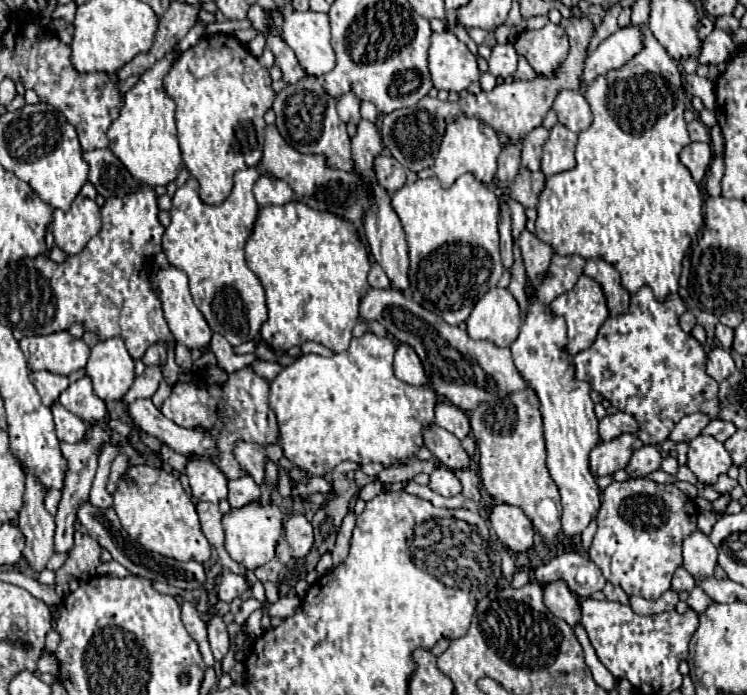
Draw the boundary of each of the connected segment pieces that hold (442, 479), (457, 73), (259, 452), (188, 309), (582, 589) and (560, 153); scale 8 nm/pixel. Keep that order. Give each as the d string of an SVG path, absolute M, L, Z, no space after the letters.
M438 466L432 474L430 474L430 484L428 484L434 492L438 492L440 496L456 496L460 494L462 486L460 486L460 480L454 476L454 472L450 468L444 468L444 466Z
M452 32L432 34L432 42L430 42L430 50L428 50L428 66L430 66L430 74L432 74L432 82L434 82L436 90L462 92L468 88L470 82L476 82L480 78L480 72L476 66L476 56Z
M238 442L234 448L234 456L242 464L242 468L254 478L256 484L264 482L264 472L266 472L264 468L266 468L266 460L268 460L268 452L264 446Z
M176 266L158 268L152 274L152 286L154 286L154 290L156 290L156 294L158 294L160 302L162 302L164 318L168 322L168 328L170 328L174 340L180 342L180 344L184 344L184 346L188 346L190 350L206 346L210 342L212 330L206 324L202 312L192 302L192 296L190 296L190 290L188 290L188 276L180 268L176 268Z
M566 552L562 556L552 558L548 564L538 566L534 570L534 576L540 584L548 584L550 580L558 578L566 580L568 588L582 600L590 598L606 584L606 578L596 568L596 564L578 552Z
M556 124L550 130L550 136L542 146L542 172L546 176L574 168L574 164L576 164L576 160L574 160L576 140L578 140L578 134L570 132L562 124Z

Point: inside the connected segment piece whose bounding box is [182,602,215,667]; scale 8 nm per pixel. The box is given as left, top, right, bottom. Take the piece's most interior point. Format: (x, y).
(190, 617)

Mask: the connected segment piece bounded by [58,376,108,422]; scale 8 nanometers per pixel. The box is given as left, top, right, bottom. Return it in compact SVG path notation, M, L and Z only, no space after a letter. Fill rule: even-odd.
M88 376L76 380L74 384L70 384L58 398L58 402L70 410L72 414L76 414L80 420L84 422L92 422L92 420L100 420L104 418L106 412L106 404L102 398L98 398L92 390L92 380Z

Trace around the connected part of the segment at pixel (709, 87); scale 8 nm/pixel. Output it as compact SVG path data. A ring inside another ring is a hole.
M696 73L684 74L685 90L692 96L700 96L705 108L715 110L715 86L707 78L702 78Z

